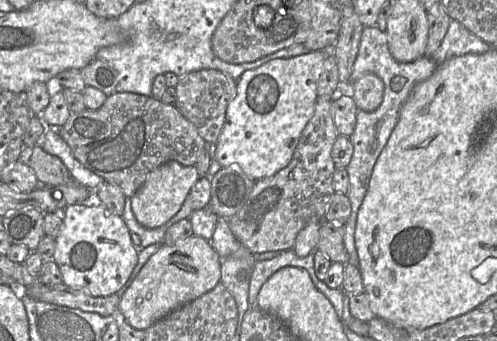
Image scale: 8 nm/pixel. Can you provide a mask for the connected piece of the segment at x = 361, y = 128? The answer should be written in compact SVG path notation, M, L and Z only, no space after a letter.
M377 26L364 27L357 57L355 59L351 82L355 82L366 73L377 75L384 83L384 96L381 105L373 112L357 111L356 125L350 140L353 145L353 155L346 167L349 177L348 199L351 203L351 213L345 224L343 238L348 253L348 263L359 268L359 257L355 247L355 229L359 208L366 195L374 165L386 145L394 127L396 126L402 106L410 97L414 88L421 82L430 78L438 65L431 57L423 56L409 63L396 61L388 47L387 34Z

